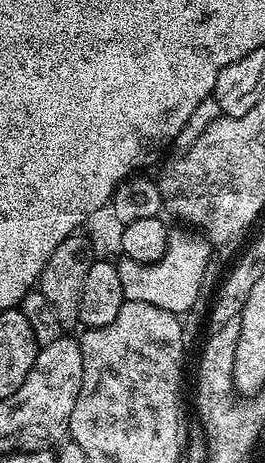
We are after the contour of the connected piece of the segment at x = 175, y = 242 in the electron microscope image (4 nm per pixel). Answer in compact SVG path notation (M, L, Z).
M189 229L181 230L185 231L170 230L167 249L159 261L140 263L124 257L116 260L119 282L123 285L123 293L126 299L147 301L147 305L159 305L159 309L167 309L179 317L184 316L184 311L189 311L196 305L197 298L201 295L201 286L205 283L205 270L209 267L209 250L211 250L211 247L200 234L194 233Z

